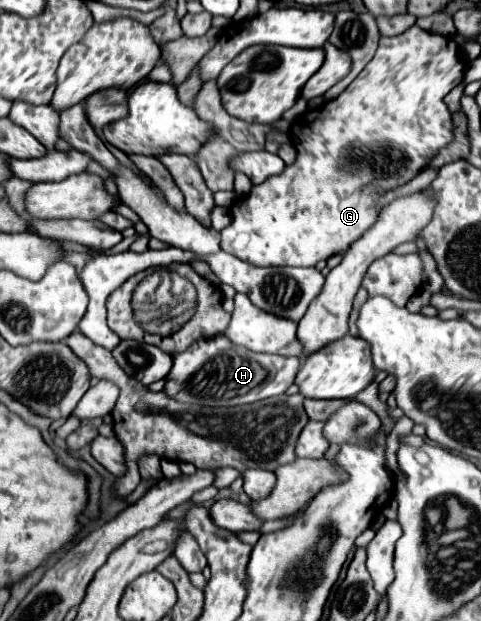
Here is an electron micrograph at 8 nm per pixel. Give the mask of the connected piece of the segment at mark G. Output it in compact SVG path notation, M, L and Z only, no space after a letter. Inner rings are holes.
M411 26L403 34L397 34L391 38L381 38L377 54L363 68L363 74L359 74L337 98L325 102L321 108L307 110L291 124L291 130L289 130L289 134L293 134L291 142L299 150L295 164L287 166L283 170L283 174L271 176L265 182L253 186L247 196L241 196L235 200L235 204L231 206L233 220L227 228L223 228L219 232L221 234L221 244L219 244L221 250L227 254L233 254L245 262L251 262L255 266L315 266L319 260L329 260L335 254L345 254L349 250L349 246L355 240L359 240L375 224L375 218L379 216L379 204L377 204L379 194L387 194L387 190L395 190L395 186L403 186L403 182L409 182L411 178L415 178L415 174L421 172L435 158L435 152L439 152L447 142L451 142L451 112L449 112L447 104L443 102L443 98L463 80L463 74L465 74L465 62L461 58L459 46L451 38L439 36L435 32L425 32L419 26Z

